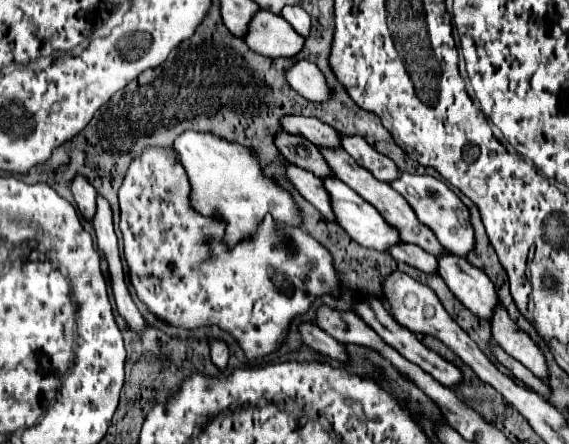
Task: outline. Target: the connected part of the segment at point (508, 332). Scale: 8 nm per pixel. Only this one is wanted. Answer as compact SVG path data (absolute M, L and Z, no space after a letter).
M498 303L494 307L494 313L492 313L488 323L490 323L490 329L492 329L494 341L510 357L518 359L524 367L528 367L540 379L544 379L548 375L546 361L544 361L540 349L534 347L534 341L530 341L530 337L514 325L514 321L508 317L508 313L506 313L502 303Z

